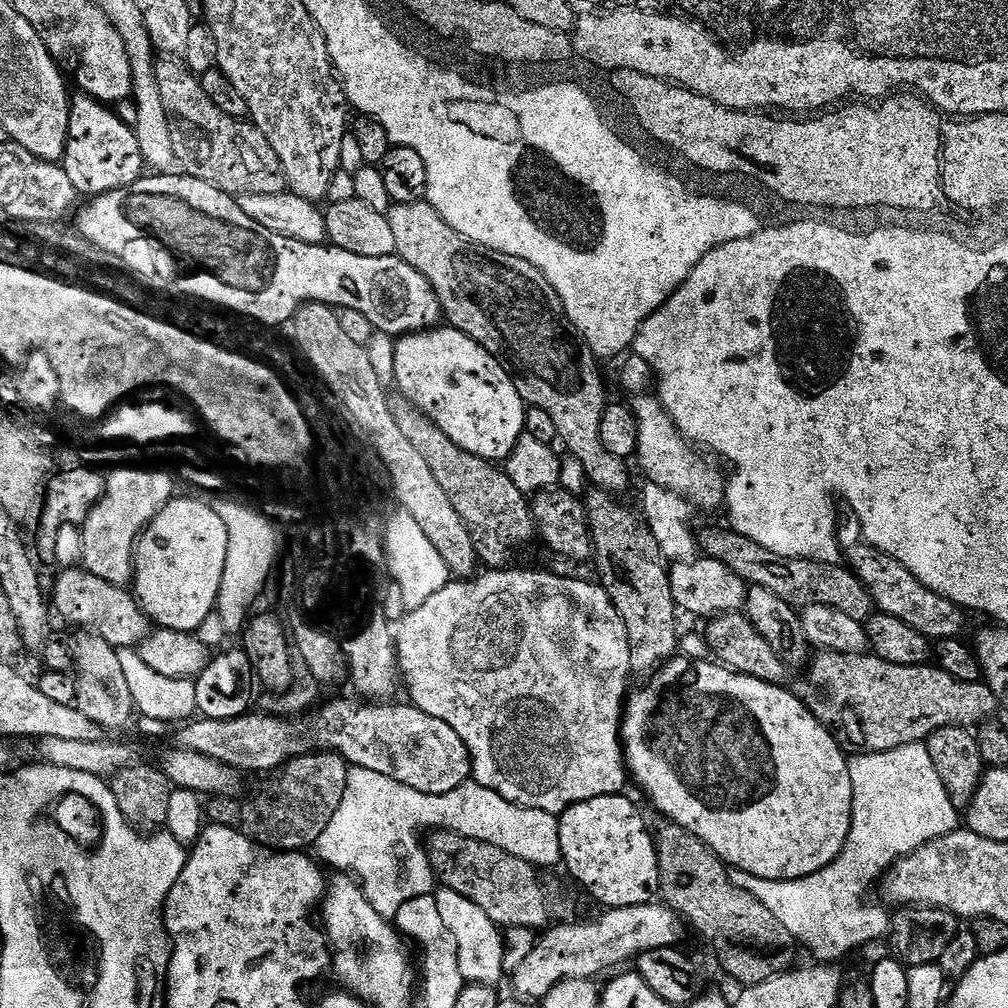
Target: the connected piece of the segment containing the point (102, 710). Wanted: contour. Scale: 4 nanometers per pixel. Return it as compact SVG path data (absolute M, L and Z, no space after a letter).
M81 631L76 636L76 666L74 669L78 694L75 706L92 722L98 722L105 730L124 728L137 715L136 703L130 694L126 674L118 662L118 650L106 642L106 638L92 632Z

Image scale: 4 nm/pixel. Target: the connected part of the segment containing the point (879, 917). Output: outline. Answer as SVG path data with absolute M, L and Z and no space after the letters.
M927 743L902 746L889 752L861 752L849 759L848 769L852 783L852 829L834 863L801 880L763 880L754 874L732 872L734 886L742 886L742 890L754 894L754 898L758 898L758 902L762 902L762 906L766 906L766 910L790 930L797 945L801 949L809 948L820 962L840 962L836 960L883 936L885 939L892 931L892 916L887 907L875 908L868 904L868 891L872 887L873 891L883 881L884 873L896 861L958 828L958 809L950 802L950 794L946 794L938 770L934 770L934 758L930 758Z

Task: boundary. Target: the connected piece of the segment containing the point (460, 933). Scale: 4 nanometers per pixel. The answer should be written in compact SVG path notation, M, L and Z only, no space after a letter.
M445 887L439 891L435 893L438 910L446 930L450 930L458 946L458 967L462 969L462 978L468 984L499 985L499 980L506 976L503 968L505 933L481 908L474 906L470 898L462 898L462 894Z

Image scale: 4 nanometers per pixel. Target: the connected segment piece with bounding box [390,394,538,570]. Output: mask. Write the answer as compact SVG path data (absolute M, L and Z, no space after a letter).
M396 394L396 397L391 397L390 403L394 422L402 426L406 438L410 438L410 442L414 442L414 446L430 462L430 470L434 470L434 478L438 478L446 494L450 494L450 502L454 502L458 514L462 514L479 547L483 551L484 548L488 551L485 556L483 553L483 563L485 560L493 569L503 569L504 556L518 551L523 544L530 543L532 539L537 539L537 523L529 497L511 481L503 467L459 448L407 396Z

